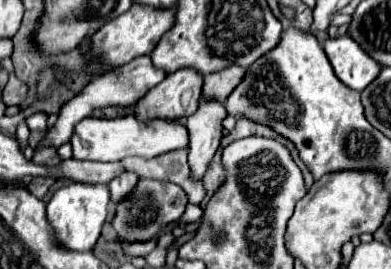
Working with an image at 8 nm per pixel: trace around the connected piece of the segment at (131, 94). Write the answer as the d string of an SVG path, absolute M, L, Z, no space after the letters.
M140 56L140 58L134 58L130 64L122 66L118 72L112 72L112 74L104 74L104 76L98 76L94 78L76 98L72 98L68 104L62 106L62 112L58 116L58 122L54 124L54 128L48 130L46 134L46 140L38 146L38 148L46 148L46 146L54 146L58 148L60 144L64 142L70 142L70 134L74 132L74 126L92 114L94 108L106 108L106 106L130 106L134 104L138 98L142 98L152 86L160 84L162 80L166 78L166 72L156 68L150 60L150 56Z

